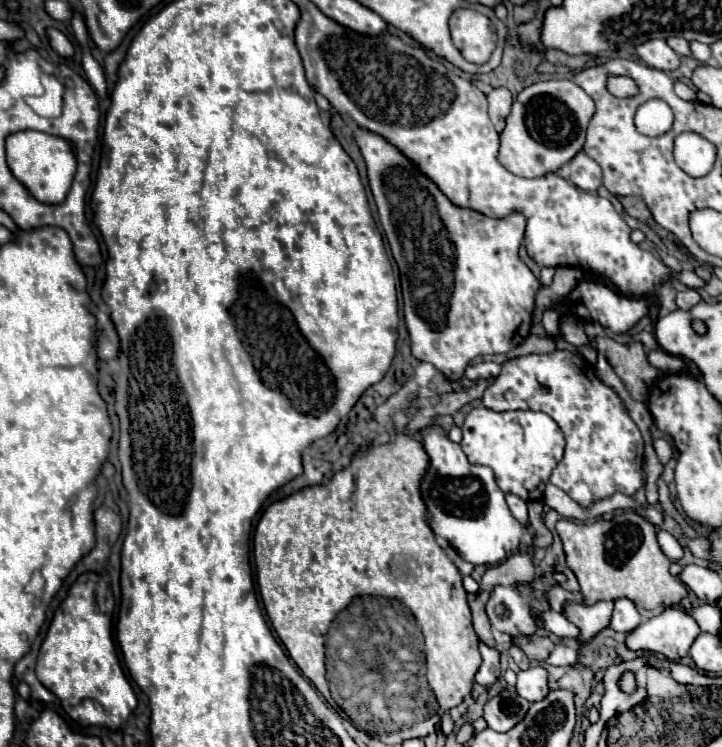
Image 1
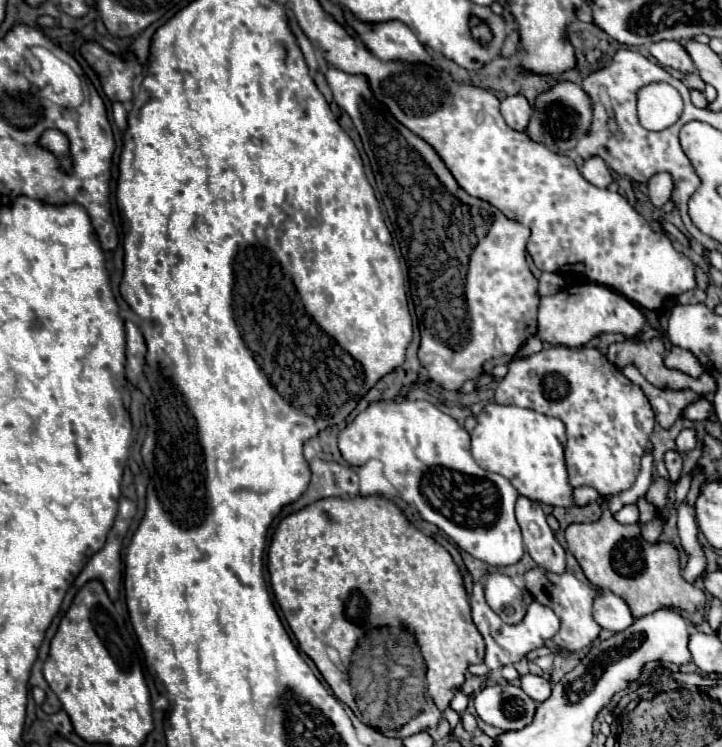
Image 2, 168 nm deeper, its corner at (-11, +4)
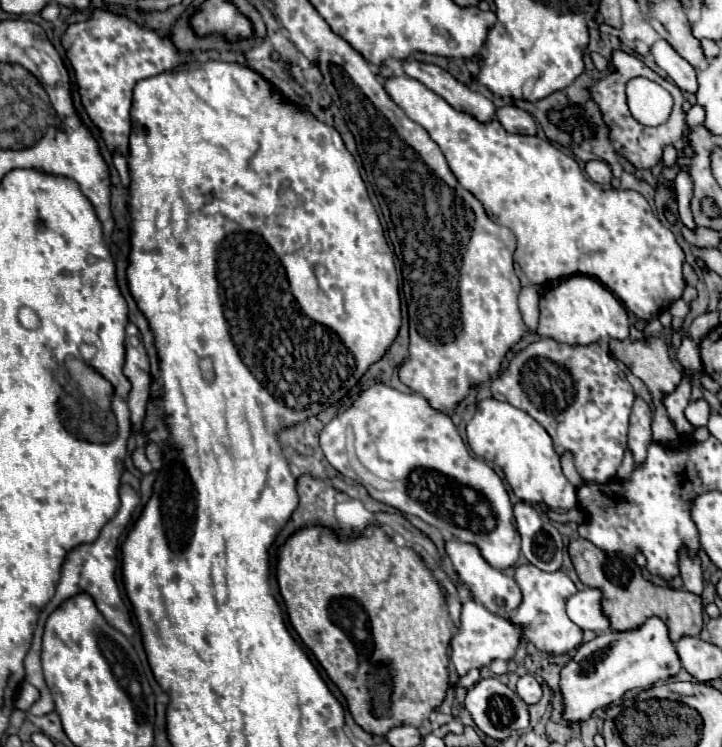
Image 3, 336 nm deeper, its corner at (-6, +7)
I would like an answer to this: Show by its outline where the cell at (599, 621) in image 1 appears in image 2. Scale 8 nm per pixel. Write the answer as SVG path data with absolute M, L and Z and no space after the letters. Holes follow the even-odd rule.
M535 568L525 574L525 590L531 594L531 598L549 606L561 618L561 630L553 636L553 642L559 648L581 650L581 648L589 646L603 630L603 628L599 628L599 624L595 624L595 618L591 616L591 604L595 602L595 596L599 596L599 592L603 592L603 590L583 584L573 574L569 574L569 572L553 574L543 568Z

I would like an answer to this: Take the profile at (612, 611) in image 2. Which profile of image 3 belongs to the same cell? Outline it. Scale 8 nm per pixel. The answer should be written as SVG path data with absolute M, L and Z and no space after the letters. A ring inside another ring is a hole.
M584 589L584 591L574 593L566 601L566 613L570 621L574 621L580 629L608 631L610 623L602 615L600 599L602 599L602 593L598 589Z

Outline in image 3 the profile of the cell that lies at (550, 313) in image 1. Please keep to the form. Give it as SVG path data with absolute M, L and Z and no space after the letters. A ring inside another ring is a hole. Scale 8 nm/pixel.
M574 275L562 279L554 289L548 289L540 299L540 319L536 333L552 337L566 345L590 345L602 337L628 339L628 315L624 305L594 277Z

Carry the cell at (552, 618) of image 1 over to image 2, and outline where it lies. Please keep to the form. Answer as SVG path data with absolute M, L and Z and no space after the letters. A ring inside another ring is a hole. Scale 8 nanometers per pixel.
M475 584L473 588L473 594L471 594L471 608L473 608L473 622L477 626L477 630L481 632L481 636L485 638L485 646L487 646L487 654L485 654L485 660L483 664L479 666L469 666L469 672L479 676L481 680L485 680L493 670L499 670L503 668L505 664L513 664L513 662L519 662L523 656L527 656L527 652L539 648L545 644L545 640L551 640L555 636L555 632L559 632L559 618L555 616L555 612L551 612L551 608L547 608L545 604L539 604L537 600L531 600L529 602L529 608L527 608L527 614L525 618L515 624L515 626L509 626L505 624L491 608L489 604L485 602L485 592L483 592L483 584Z

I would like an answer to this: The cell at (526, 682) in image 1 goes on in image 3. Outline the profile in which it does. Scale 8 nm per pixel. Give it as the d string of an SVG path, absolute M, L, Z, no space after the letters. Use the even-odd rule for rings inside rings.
M524 675L518 679L518 687L516 687L518 697L526 703L526 705L534 705L540 701L542 697L542 687L540 683L532 677L532 675Z

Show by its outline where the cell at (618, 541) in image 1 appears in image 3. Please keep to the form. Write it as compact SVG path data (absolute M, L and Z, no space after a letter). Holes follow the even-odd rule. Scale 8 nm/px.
M576 539L568 545L570 559L578 573L578 579L586 587L594 587L602 591L602 613L610 619L612 631L630 631L638 629L648 617L660 617L668 631L672 633L672 641L680 637L692 635L698 637L702 631L702 613L704 605L698 595L688 593L684 589L670 587L654 587L652 583L642 579L642 571L636 567L632 557L622 553L604 553L596 545L586 539Z

